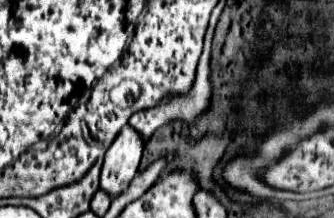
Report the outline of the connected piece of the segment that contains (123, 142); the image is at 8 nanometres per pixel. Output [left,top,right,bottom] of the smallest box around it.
[100,125,146,197]

